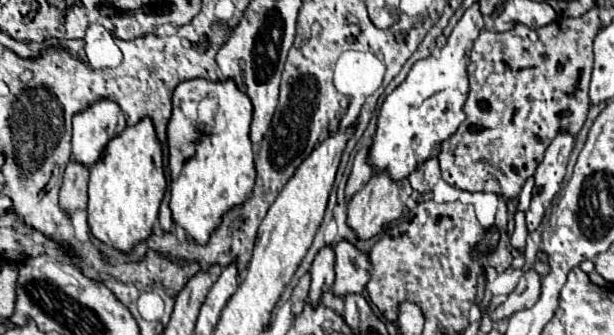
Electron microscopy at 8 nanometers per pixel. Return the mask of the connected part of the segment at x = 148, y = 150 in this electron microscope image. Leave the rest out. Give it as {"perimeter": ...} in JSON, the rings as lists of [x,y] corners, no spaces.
{"perimeter":[[[150,118],[132,128],[124,128],[116,140],[110,140],[102,158],[90,170],[88,182],[88,226],[96,240],[130,254],[136,244],[146,242],[158,220],[158,208],[164,198],[166,178],[162,168],[162,150]]]}

